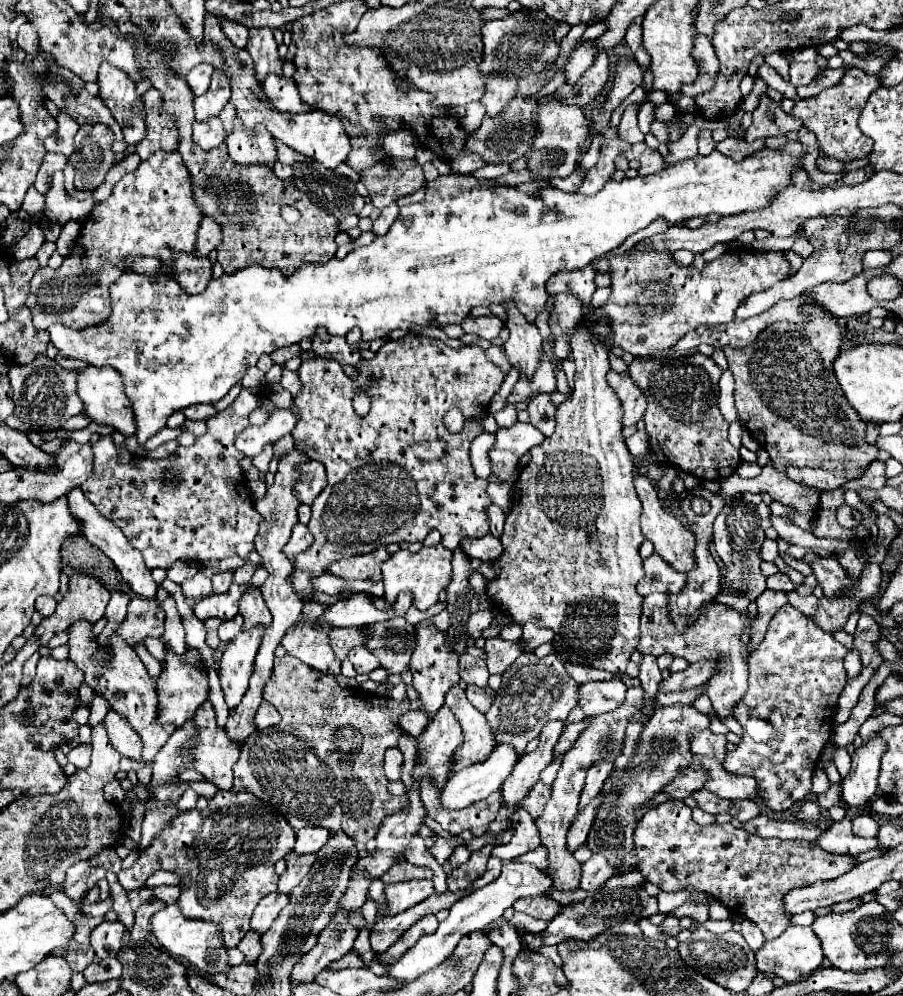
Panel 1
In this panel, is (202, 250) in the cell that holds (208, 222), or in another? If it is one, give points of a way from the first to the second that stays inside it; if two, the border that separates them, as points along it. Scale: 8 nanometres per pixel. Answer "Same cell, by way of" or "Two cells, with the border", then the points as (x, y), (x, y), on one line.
Same cell, by way of (202, 248)

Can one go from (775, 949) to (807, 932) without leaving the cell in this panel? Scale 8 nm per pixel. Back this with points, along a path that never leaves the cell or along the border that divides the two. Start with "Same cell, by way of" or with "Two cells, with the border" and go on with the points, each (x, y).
Same cell, by way of (791, 941)

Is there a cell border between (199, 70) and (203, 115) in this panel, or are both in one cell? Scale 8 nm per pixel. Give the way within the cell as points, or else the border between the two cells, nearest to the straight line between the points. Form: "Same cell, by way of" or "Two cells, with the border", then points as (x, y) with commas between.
Two cells, with the border (194, 96), (204, 95), (209, 90), (214, 69)

